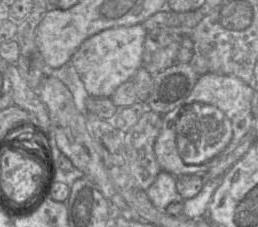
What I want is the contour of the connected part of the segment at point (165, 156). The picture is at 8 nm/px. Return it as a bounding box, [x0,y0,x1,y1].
[154,105,211,177]

